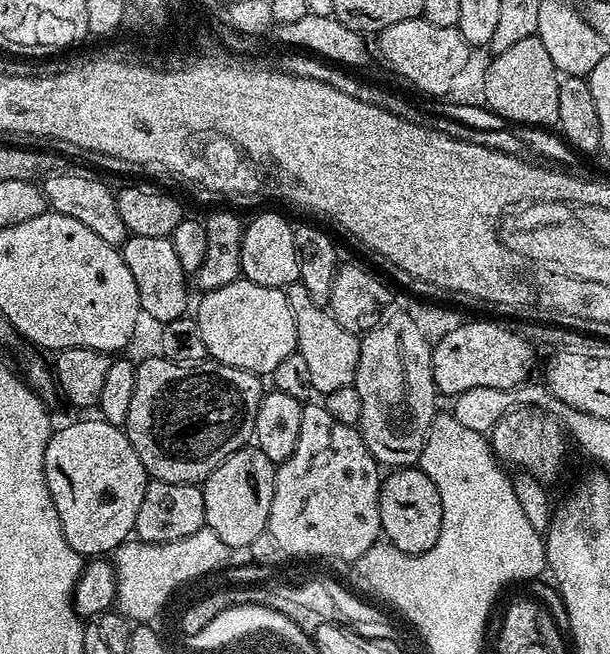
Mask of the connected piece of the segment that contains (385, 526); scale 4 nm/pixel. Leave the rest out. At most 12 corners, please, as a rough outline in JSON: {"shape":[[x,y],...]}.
{"shape":[[419,466],[380,486],[380,531],[406,554],[442,534],[438,486]]}

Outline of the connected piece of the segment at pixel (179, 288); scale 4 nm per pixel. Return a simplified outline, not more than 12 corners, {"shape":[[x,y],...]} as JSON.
{"shape":[[129,235],[122,255],[157,325],[188,308],[171,239]]}

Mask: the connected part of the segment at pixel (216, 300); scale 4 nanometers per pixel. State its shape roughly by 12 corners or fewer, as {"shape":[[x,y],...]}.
{"shape":[[285,289],[203,293],[209,357],[264,378],[296,351]]}

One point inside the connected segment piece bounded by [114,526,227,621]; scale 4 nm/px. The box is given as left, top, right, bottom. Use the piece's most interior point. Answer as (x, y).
(143, 572)

